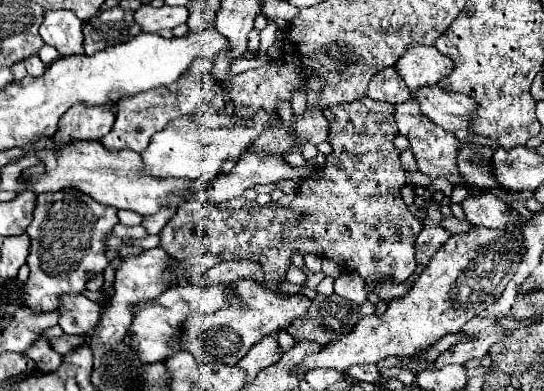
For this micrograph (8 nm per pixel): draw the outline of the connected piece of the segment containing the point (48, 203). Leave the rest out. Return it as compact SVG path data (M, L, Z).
M80 192L38 194L34 220L26 230L30 236L30 254L26 260L30 278L24 290L18 292L18 300L36 314L52 312L58 304L60 294L78 294L86 290L86 272L90 270L96 276L108 266L104 240L110 234L112 226L118 222L116 212L118 210L106 208L90 196L82 196Z

